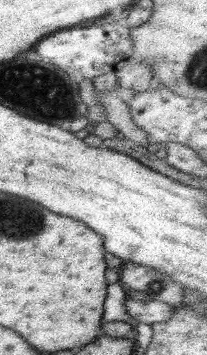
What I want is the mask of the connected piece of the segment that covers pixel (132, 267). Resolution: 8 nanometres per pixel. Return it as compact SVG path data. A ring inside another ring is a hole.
M133 261L120 265L119 282L131 291L146 293L148 300L160 300L172 307L182 306L182 287L169 275Z

